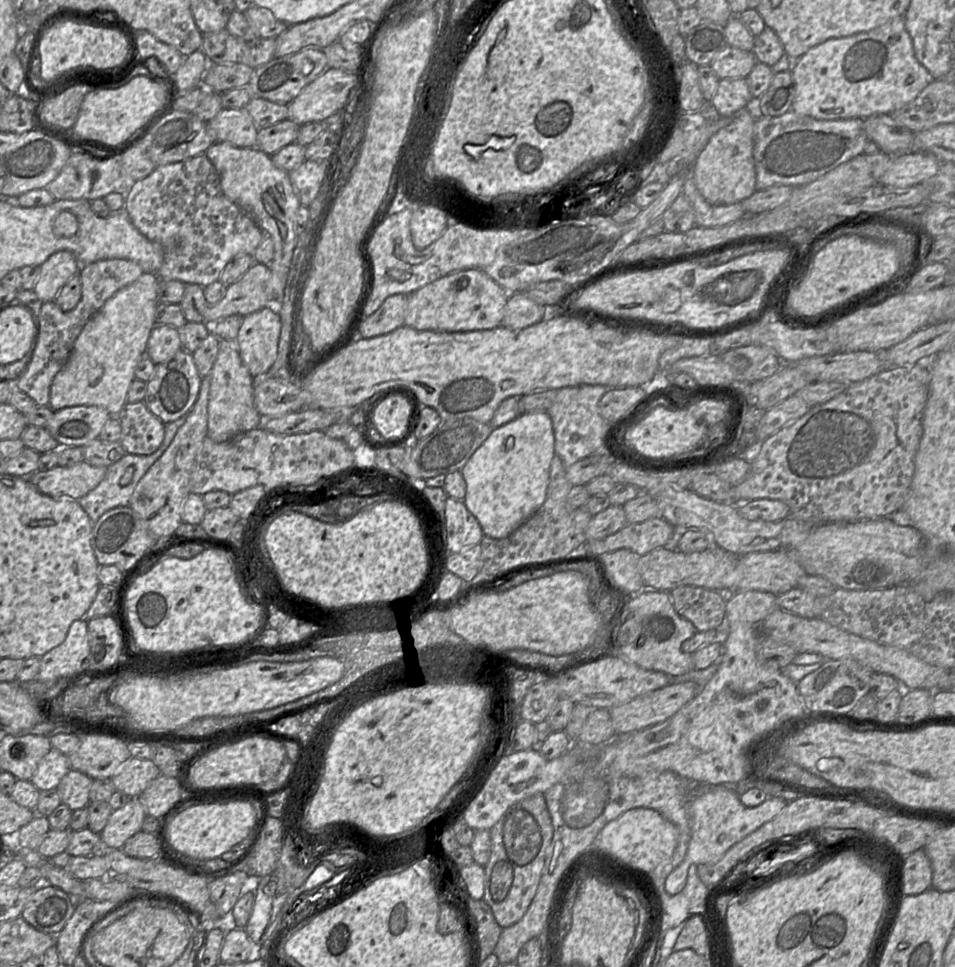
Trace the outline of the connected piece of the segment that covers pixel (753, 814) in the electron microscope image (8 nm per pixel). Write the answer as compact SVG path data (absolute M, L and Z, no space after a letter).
M689 783L690 840L681 864L667 877L665 890L670 895L680 893L686 885L688 869L692 864L715 863L736 843L776 817L787 805L778 797L769 797L756 807L746 807L734 786L710 783Z

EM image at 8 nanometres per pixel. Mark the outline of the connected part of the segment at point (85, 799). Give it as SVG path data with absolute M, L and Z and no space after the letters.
M70 769L61 779L56 790L61 798L61 802L74 811L85 808L89 804L92 784L93 779L88 775Z

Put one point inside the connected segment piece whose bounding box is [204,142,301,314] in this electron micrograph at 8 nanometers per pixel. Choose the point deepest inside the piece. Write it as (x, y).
(248, 177)

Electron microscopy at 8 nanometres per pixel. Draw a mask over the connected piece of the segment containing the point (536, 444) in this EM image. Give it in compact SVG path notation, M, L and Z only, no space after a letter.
M546 411L524 412L496 428L461 469L466 482L463 500L485 536L502 539L528 520L545 502L555 434Z

